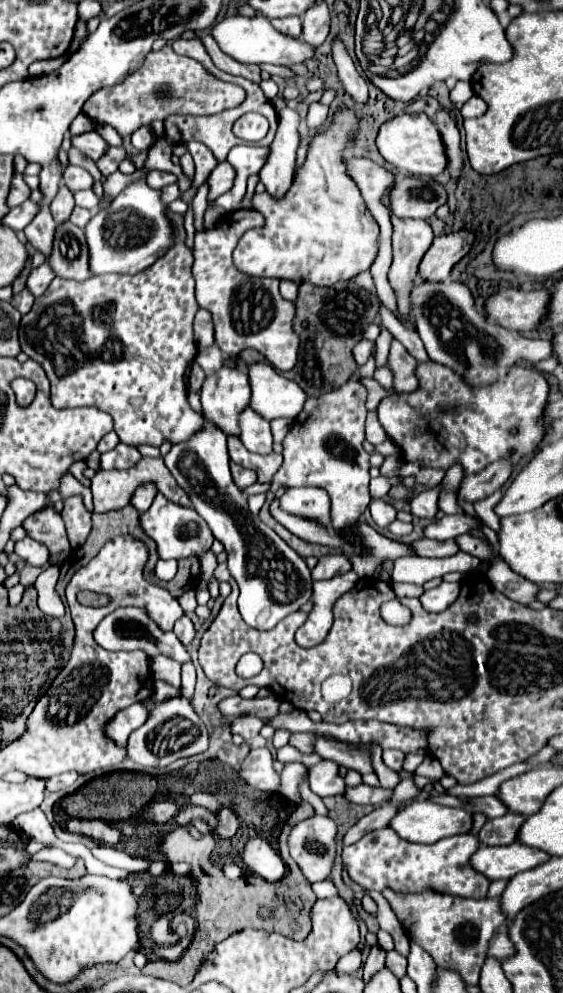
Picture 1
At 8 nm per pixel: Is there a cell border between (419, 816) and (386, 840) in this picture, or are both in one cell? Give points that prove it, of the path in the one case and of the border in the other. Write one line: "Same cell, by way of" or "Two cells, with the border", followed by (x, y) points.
Two cells, with the border (388, 827), (393, 829), (399, 838), (407, 842), (426, 845), (441, 841), (441, 838), (469, 833)

